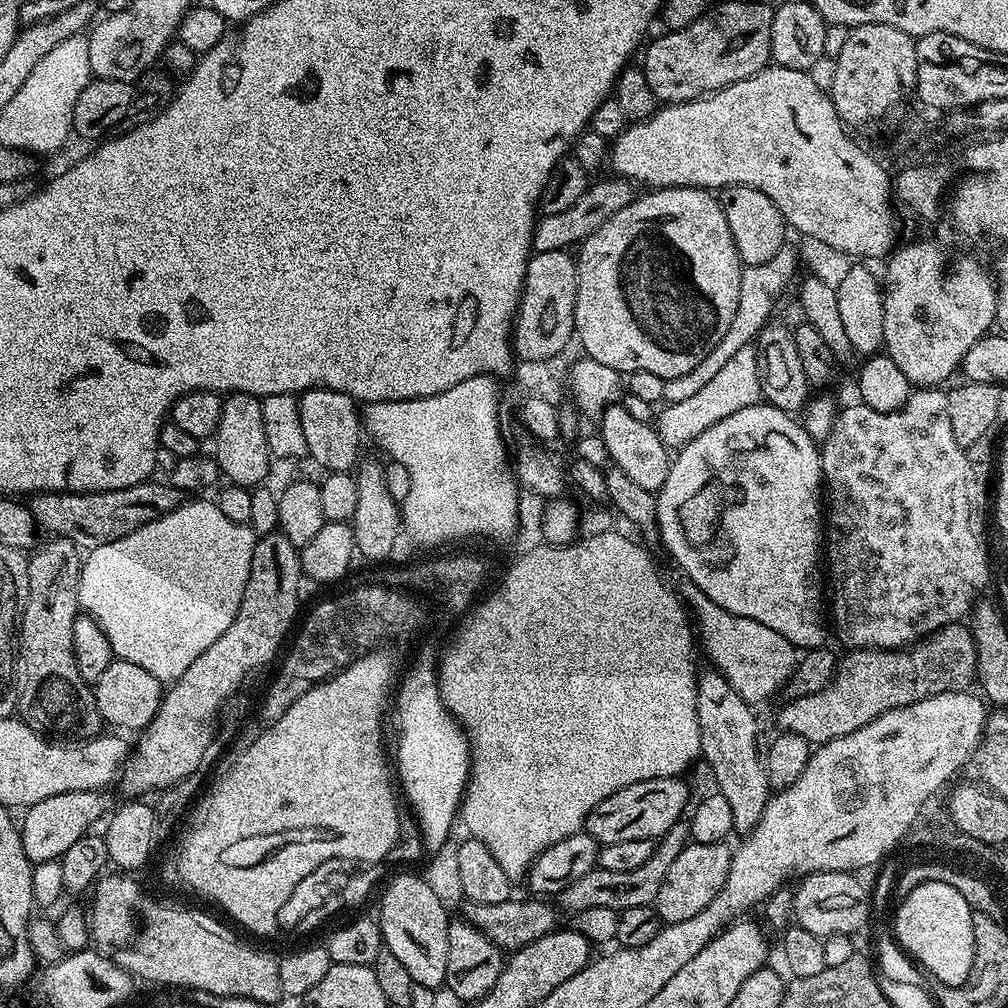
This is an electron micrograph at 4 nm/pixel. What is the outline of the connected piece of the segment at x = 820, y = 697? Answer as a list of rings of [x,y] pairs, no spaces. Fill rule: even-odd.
[[[960,622],[940,628],[932,635],[911,645],[910,650],[858,648],[849,651],[847,655],[845,660],[843,657],[837,663],[836,674],[825,688],[787,701],[789,704],[776,716],[776,724],[780,727],[781,733],[792,732],[796,736],[806,738],[809,745],[819,746],[834,738],[854,734],[854,730],[862,730],[862,726],[874,722],[874,718],[886,714],[886,710],[894,710],[898,706],[910,706],[934,694],[963,692],[969,687],[968,683],[976,680],[976,647],[972,629]]]

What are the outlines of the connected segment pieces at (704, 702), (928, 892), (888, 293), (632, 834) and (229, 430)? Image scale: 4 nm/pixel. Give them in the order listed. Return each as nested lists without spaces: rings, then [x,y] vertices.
[[[701,671],[696,678],[700,756],[708,763],[716,779],[715,791],[730,802],[730,814],[734,817],[733,833],[747,834],[758,826],[770,795],[765,749],[762,744],[760,748],[760,724],[752,713],[753,705],[735,692],[720,671],[709,671]]]
[[[926,882],[922,886],[914,886],[914,890],[910,890],[910,894],[906,894],[906,898],[895,906],[897,907],[896,930],[894,928],[896,943],[931,979],[933,976],[937,985],[945,984],[952,987],[965,985],[970,974],[970,966],[974,966],[974,922],[972,921],[974,911],[966,902],[966,898],[962,898],[962,894],[954,890],[954,886],[946,886],[946,882]]]
[[[916,240],[913,244],[901,243],[887,257],[888,263],[888,284],[883,289],[884,293],[884,346],[883,351],[894,362],[894,366],[898,366],[898,370],[902,370],[902,374],[906,374],[908,383],[916,388],[935,388],[943,385],[943,380],[948,380],[952,375],[957,375],[960,364],[964,361],[966,350],[970,350],[970,346],[974,346],[976,342],[984,336],[989,335],[990,329],[996,324],[996,284],[988,277],[988,272],[976,260],[956,260],[953,264],[948,264],[948,256],[935,244],[932,240]]]
[[[680,776],[650,778],[646,782],[634,782],[634,786],[626,786],[626,790],[618,790],[618,794],[610,794],[610,798],[602,798],[602,802],[598,802],[594,810],[590,810],[586,831],[601,845],[610,842],[627,842],[633,838],[655,841],[666,835],[670,826],[681,823],[689,807],[688,788],[682,781]]]
[[[233,392],[223,397],[224,405],[216,427],[214,455],[220,475],[225,481],[252,490],[263,485],[274,457],[268,446],[268,431],[264,429],[264,405],[261,397],[245,392]]]

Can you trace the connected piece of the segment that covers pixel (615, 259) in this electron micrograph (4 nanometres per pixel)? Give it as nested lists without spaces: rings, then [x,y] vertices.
[[[658,188],[637,195],[618,214],[614,214],[590,238],[578,248],[578,267],[576,269],[576,326],[575,339],[580,339],[584,347],[583,355],[590,360],[602,362],[602,366],[610,366],[614,371],[649,372],[652,376],[660,376],[661,381],[678,378],[689,374],[698,363],[702,362],[714,346],[718,346],[722,336],[730,329],[730,322],[738,310],[739,280],[742,261],[734,246],[734,238],[730,234],[730,226],[726,226],[726,214],[722,214],[719,199],[711,191],[702,188]]]

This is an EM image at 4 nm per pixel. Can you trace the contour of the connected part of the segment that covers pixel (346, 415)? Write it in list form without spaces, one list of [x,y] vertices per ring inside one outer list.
[[[311,388],[309,392],[299,393],[298,407],[302,434],[306,434],[310,460],[313,460],[318,467],[324,468],[325,473],[352,472],[361,459],[362,412],[357,401],[334,390]]]

